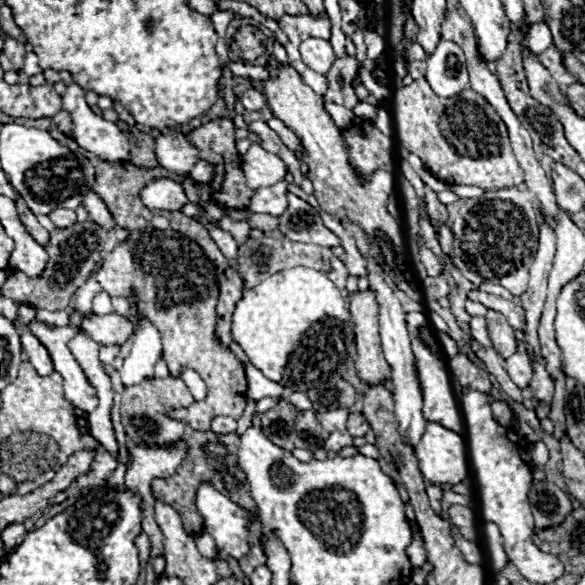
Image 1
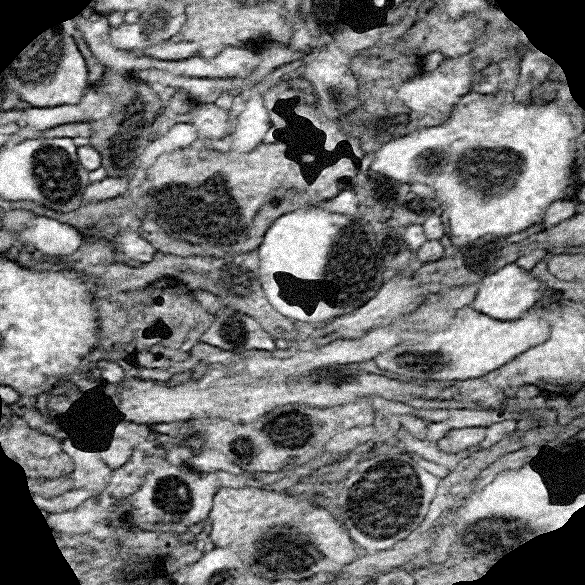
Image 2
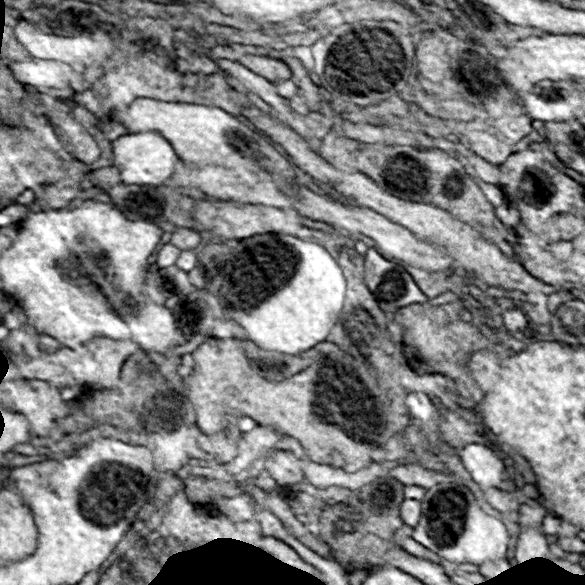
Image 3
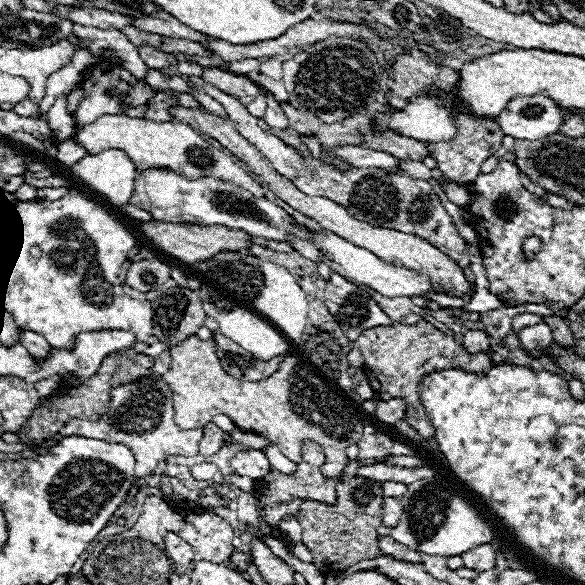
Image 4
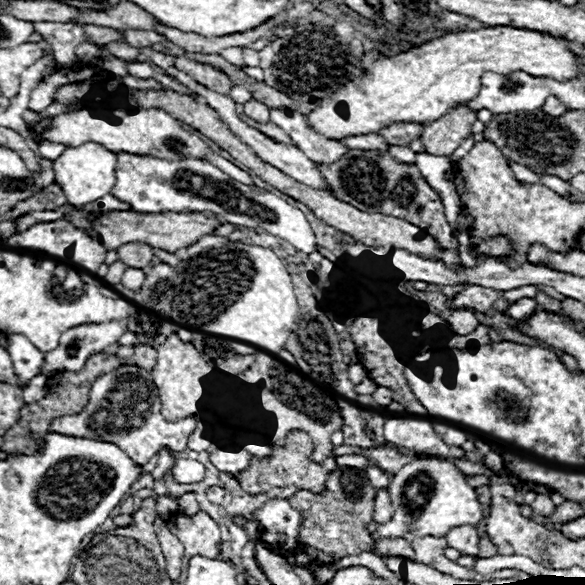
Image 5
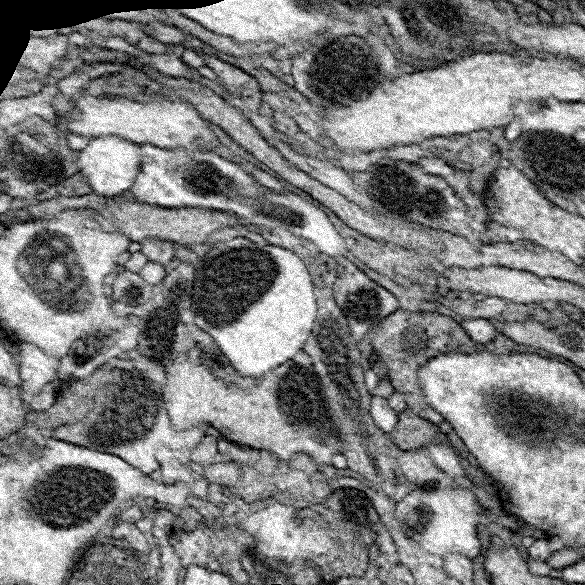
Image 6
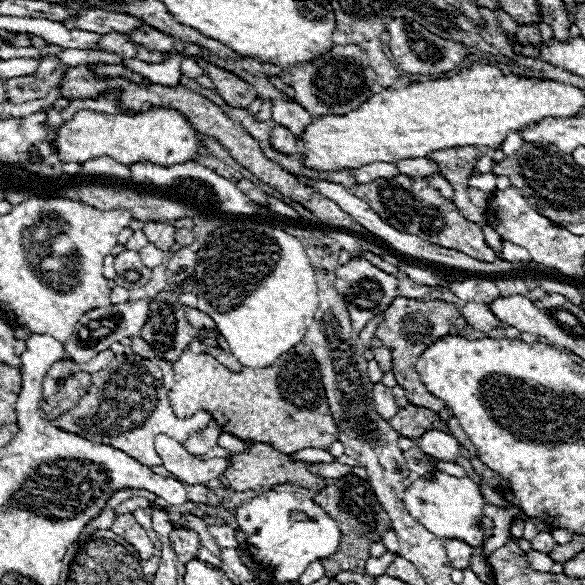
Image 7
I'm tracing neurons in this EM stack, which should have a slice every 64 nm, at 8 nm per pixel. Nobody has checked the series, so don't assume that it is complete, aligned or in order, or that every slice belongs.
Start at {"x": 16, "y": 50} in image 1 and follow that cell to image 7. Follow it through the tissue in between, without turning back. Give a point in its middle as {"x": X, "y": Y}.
{"x": 544, "y": 543}

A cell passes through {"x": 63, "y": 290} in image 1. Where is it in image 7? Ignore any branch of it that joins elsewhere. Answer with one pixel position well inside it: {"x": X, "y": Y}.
{"x": 350, "y": 501}

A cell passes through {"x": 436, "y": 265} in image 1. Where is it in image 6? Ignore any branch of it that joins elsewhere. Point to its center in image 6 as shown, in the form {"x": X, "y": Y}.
{"x": 404, "y": 153}

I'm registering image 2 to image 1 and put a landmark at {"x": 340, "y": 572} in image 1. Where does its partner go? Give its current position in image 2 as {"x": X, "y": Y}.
{"x": 534, "y": 144}

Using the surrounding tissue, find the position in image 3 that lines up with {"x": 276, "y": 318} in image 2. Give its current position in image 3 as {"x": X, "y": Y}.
{"x": 349, "y": 272}

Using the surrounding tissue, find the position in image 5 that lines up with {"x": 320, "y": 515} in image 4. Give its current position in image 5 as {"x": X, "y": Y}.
{"x": 310, "y": 507}

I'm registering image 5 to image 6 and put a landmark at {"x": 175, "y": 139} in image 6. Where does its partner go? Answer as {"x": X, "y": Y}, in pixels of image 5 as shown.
{"x": 147, "y": 142}

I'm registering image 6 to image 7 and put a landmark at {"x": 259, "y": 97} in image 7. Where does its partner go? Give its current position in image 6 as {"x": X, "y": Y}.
{"x": 260, "y": 88}

